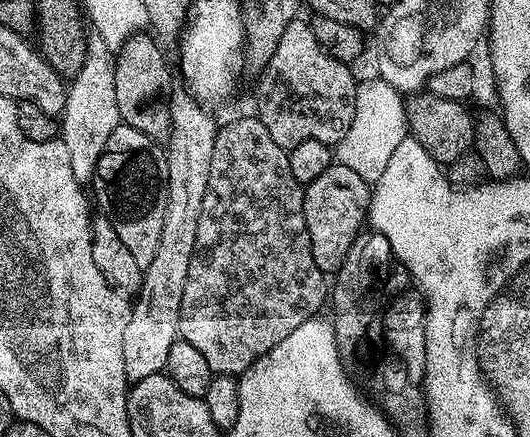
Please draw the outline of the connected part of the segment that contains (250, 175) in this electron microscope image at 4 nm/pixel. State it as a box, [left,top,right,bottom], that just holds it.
[178,117,329,377]

